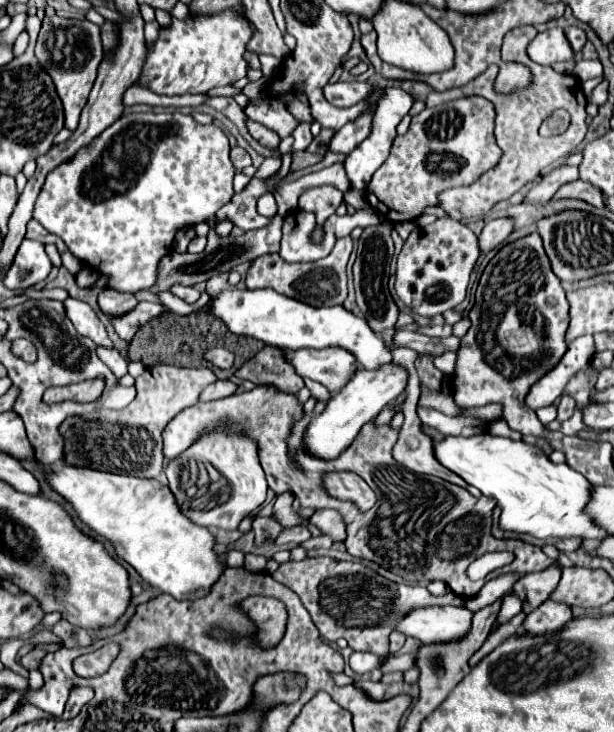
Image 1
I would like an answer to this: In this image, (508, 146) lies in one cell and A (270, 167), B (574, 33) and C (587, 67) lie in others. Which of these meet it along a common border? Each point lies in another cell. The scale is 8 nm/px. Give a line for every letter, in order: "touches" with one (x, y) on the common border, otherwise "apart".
A: apart
B: apart
C: touches (576, 77)

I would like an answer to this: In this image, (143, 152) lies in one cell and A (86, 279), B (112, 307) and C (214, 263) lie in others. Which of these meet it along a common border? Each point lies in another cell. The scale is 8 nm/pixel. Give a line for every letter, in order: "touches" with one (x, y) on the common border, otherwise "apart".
A: touches (93, 268)
B: touches (119, 291)
C: touches (157, 270)

